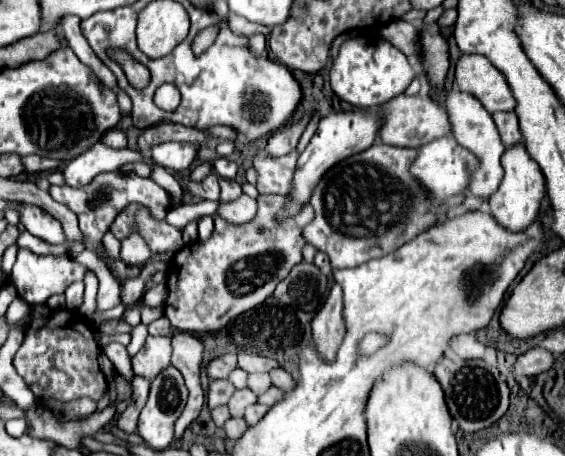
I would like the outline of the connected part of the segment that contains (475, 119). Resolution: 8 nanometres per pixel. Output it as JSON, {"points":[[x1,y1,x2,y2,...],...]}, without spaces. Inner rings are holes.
{"points":[[450,88,446,94,446,108,452,120,452,136,458,140,460,146,468,148,474,156,480,158,480,168,472,174,472,182,470,182,470,192,478,198,482,198,484,202,488,202,488,198,496,192,500,180,502,180,502,166,500,166,500,156,504,152,504,146,500,142,496,124,492,120,492,116,488,114,488,110,468,92,460,92,458,88]]}

